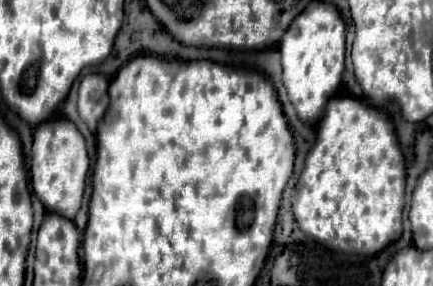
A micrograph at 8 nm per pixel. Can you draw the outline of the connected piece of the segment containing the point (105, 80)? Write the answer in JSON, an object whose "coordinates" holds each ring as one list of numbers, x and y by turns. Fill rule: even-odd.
{"coordinates":[[88,74,82,78,78,88,78,112,90,132,96,132,98,120,108,108,108,86,110,78,104,74]]}

